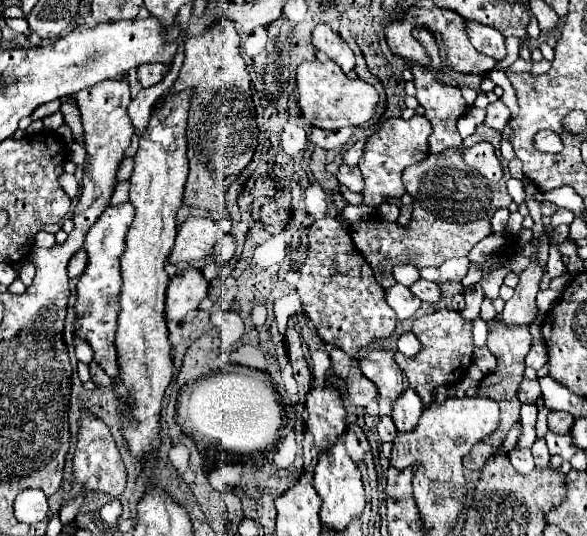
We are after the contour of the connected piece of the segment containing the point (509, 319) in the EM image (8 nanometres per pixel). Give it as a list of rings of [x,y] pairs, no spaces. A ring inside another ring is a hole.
[[[531,260],[529,266],[519,274],[519,284],[511,300],[505,302],[501,318],[507,324],[529,324],[537,314],[535,296],[539,292],[539,282],[545,274],[545,266],[539,260]]]

